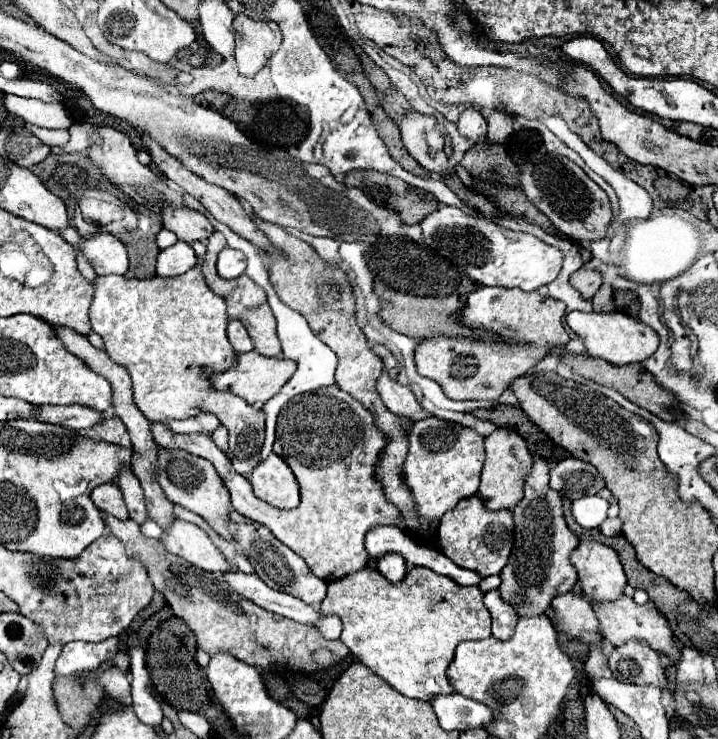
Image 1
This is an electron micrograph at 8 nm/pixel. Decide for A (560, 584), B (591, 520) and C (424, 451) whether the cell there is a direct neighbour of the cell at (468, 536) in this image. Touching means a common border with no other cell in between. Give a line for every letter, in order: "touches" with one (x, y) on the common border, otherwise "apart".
A: touches (513, 542)
B: apart
C: touches (456, 505)

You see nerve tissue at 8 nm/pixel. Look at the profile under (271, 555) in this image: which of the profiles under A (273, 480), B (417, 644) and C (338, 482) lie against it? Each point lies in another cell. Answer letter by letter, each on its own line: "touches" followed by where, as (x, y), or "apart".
A: apart
B: touches (325, 595)
C: touches (294, 552)

